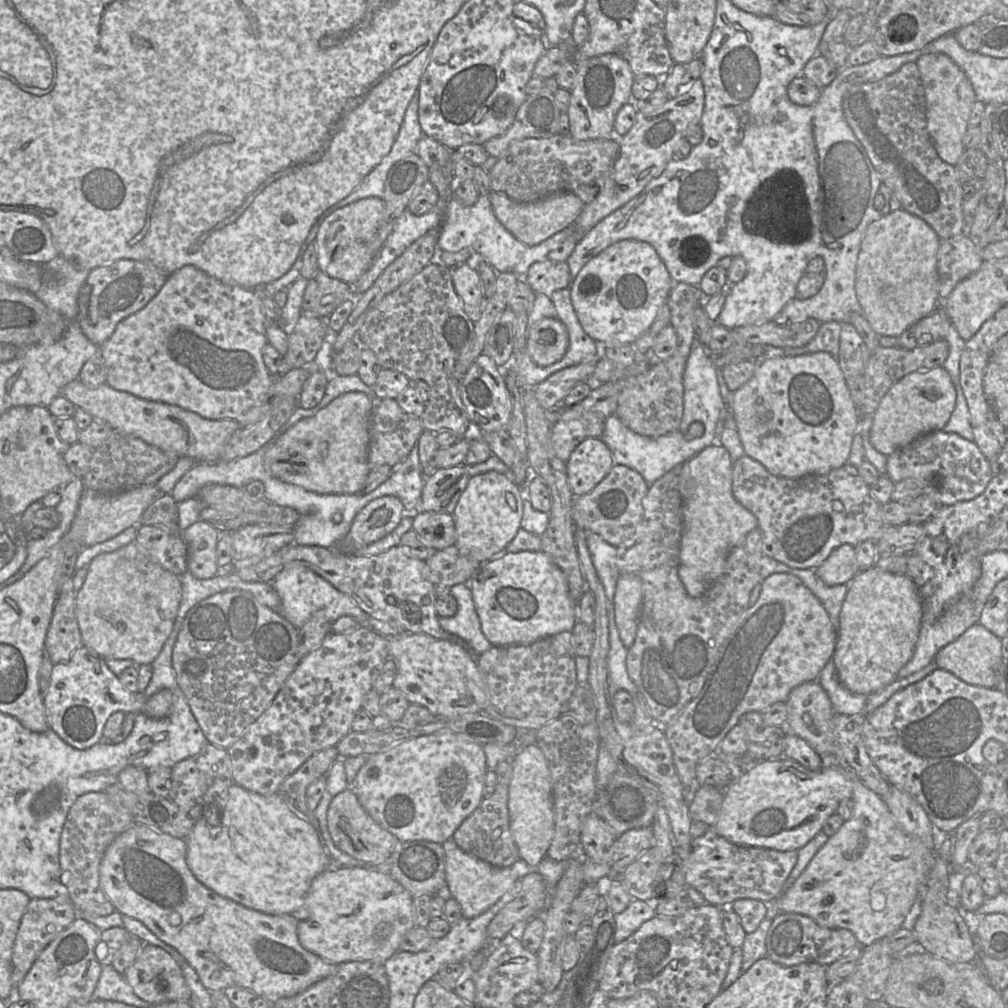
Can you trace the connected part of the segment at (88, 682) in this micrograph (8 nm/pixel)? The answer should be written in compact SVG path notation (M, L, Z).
M81 646L66 662L54 664L47 692L43 695L47 724L63 741L76 749L87 749L103 738L107 719L117 711L144 713L151 718L163 718L171 710L173 694L162 689L152 696L128 691L105 660L94 650Z

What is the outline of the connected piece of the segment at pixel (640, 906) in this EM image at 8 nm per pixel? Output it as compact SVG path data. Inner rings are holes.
M633 899L623 912L614 916L616 923L615 944L623 942L637 931L644 922L656 915L655 908L647 901Z

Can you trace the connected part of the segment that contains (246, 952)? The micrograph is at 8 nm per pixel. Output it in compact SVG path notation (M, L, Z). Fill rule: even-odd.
M134 824L106 849L99 865L100 886L122 915L141 921L158 939L173 947L196 971L209 991L235 986L248 989L270 1003L294 996L330 976L336 965L302 947L297 934L298 921L291 914L268 915L222 897L203 885L186 862L185 839Z

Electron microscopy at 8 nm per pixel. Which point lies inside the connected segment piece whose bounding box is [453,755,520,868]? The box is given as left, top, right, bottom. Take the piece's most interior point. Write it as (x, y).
(485, 834)

